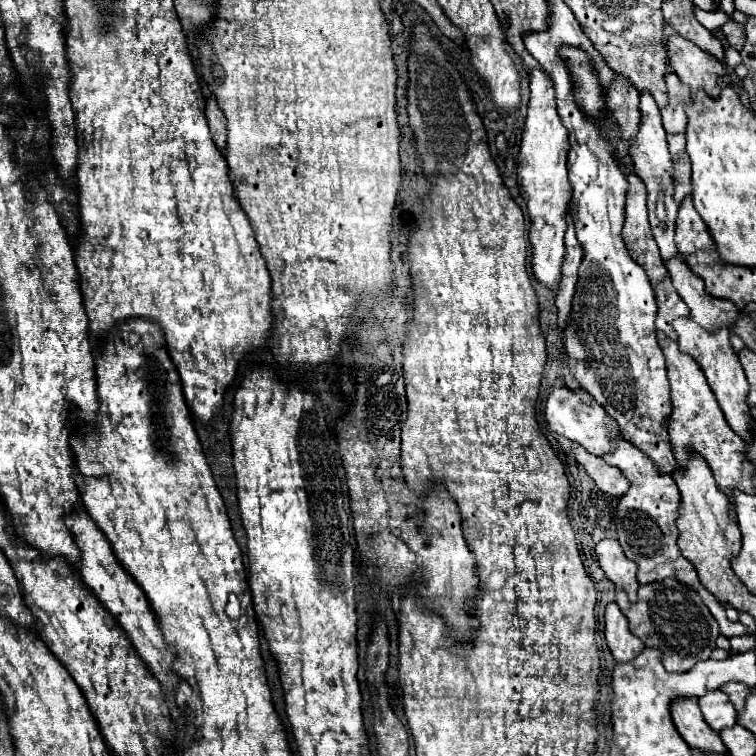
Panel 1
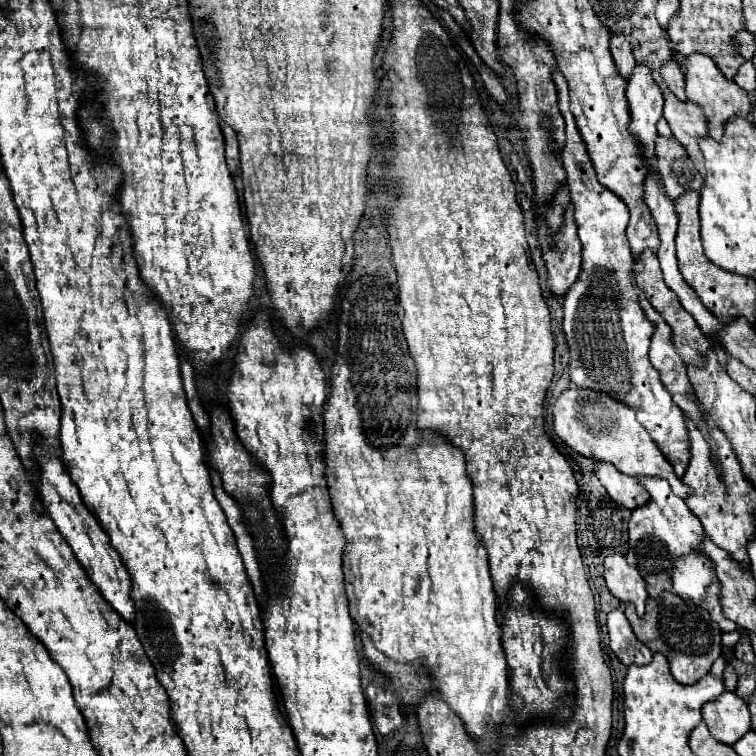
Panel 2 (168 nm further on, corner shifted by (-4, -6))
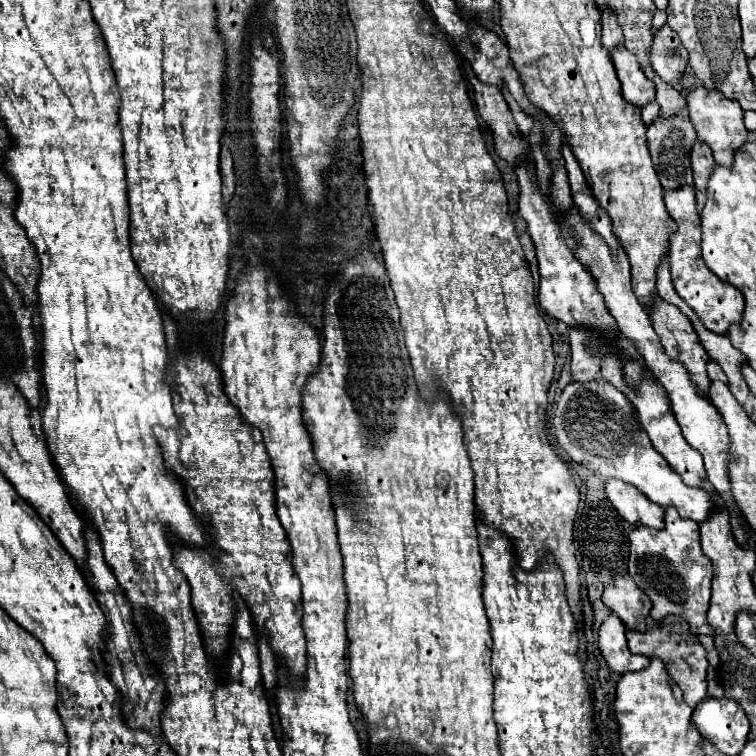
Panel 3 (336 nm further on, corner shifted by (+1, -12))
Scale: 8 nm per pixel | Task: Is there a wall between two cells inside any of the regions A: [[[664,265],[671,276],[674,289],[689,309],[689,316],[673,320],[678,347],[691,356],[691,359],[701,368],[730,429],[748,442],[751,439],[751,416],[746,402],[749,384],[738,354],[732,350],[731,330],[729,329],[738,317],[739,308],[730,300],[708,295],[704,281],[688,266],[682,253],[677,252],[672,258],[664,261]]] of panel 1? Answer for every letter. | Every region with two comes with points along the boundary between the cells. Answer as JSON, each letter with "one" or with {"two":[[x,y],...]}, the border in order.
{"A":{"two":[[689,315],[695,322],[709,330],[713,330],[721,324],[729,326]]}}

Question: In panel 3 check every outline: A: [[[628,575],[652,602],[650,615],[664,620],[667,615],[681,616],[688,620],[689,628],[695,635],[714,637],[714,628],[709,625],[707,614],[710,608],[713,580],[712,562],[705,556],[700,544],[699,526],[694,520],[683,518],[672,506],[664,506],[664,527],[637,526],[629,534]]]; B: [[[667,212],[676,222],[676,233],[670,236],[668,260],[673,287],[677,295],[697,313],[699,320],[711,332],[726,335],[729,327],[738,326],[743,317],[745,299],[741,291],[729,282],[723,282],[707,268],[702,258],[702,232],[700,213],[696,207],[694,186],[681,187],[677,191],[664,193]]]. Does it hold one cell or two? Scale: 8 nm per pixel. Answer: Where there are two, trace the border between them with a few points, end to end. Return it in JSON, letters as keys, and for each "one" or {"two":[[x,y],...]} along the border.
{"A":"one","B":"one"}

